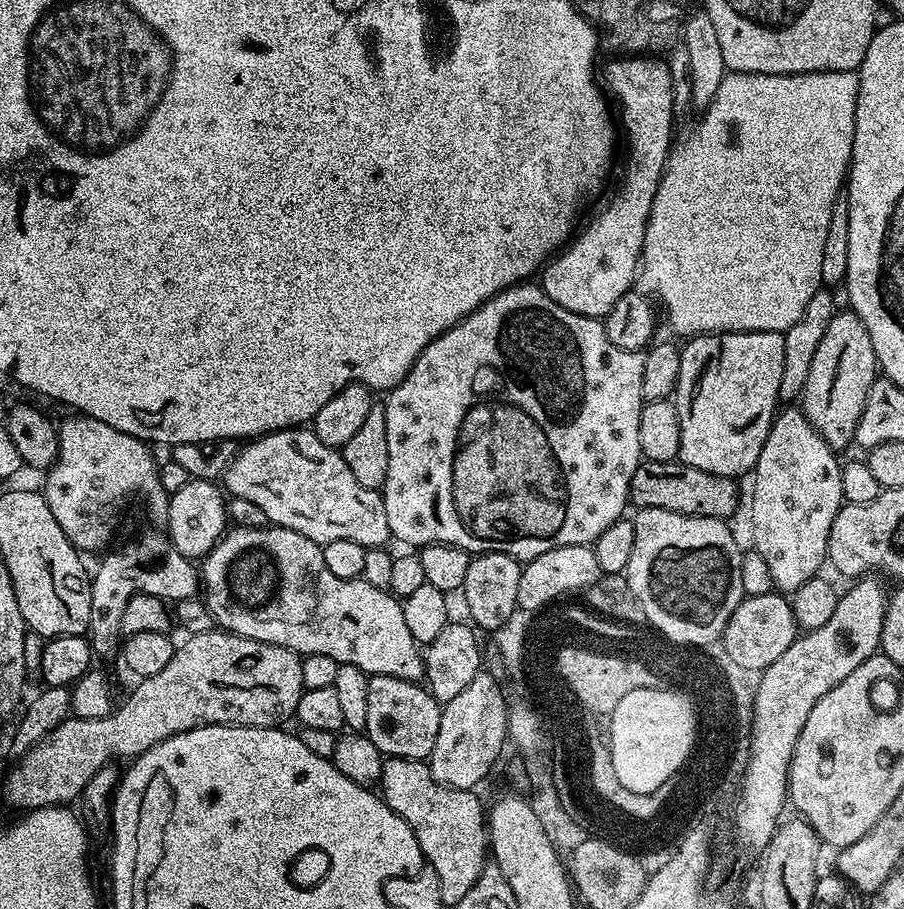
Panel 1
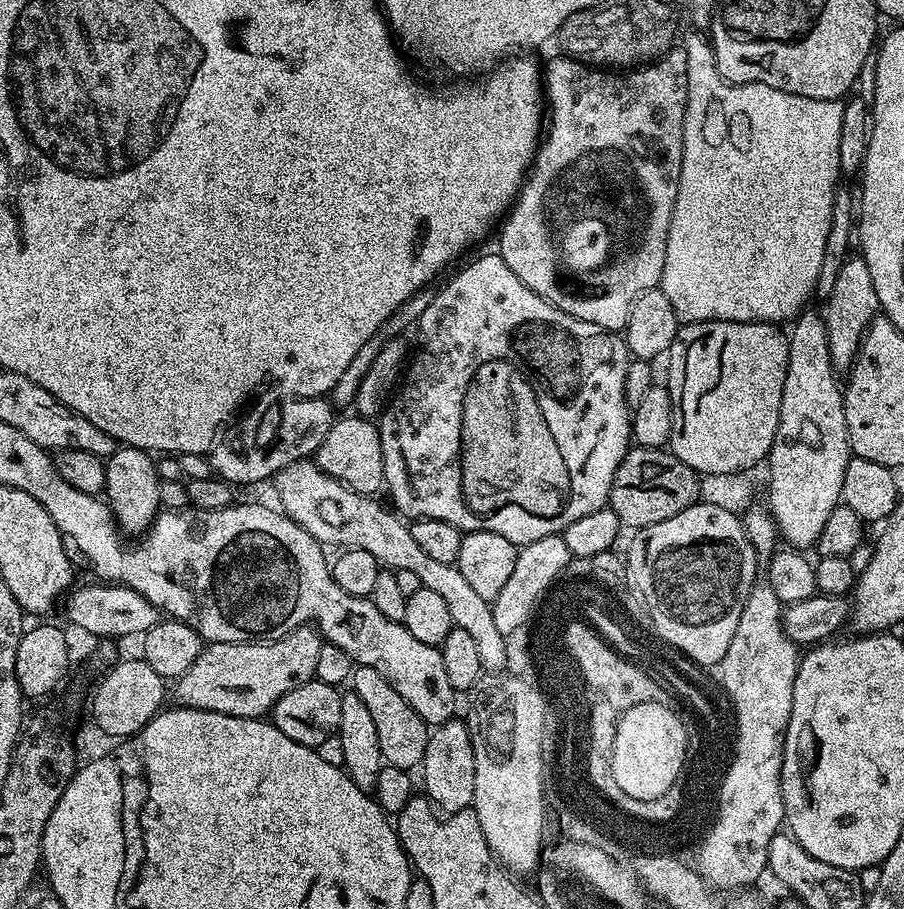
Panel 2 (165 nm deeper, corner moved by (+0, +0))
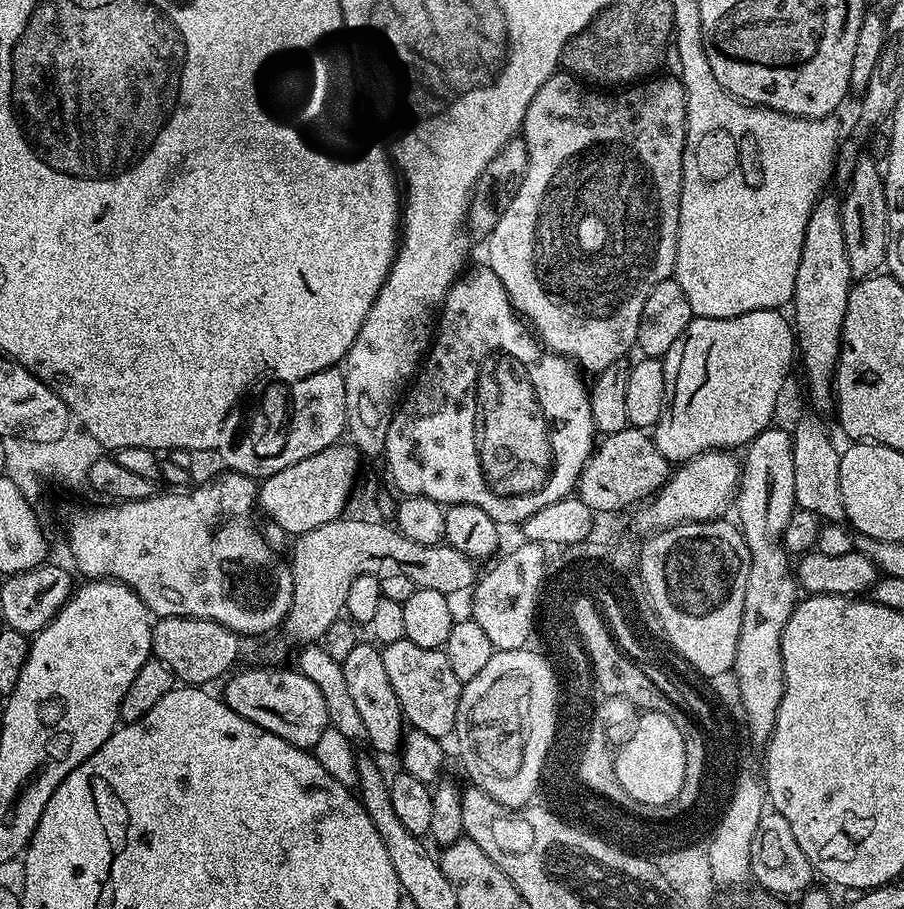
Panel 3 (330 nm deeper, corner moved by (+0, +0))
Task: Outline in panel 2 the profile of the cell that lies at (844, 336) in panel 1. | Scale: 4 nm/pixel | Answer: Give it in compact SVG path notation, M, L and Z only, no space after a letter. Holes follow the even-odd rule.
M856 254L845 260L838 270L838 278L834 278L834 290L830 290L825 304L828 305L822 308L822 315L826 326L826 342L830 348L830 362L837 370L851 369L860 352L860 343L864 341L864 331L876 319L880 306L863 256Z

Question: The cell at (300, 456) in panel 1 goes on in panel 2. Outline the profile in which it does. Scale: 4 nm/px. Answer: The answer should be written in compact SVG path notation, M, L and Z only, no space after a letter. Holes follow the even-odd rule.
M312 458L287 464L276 473L274 483L276 496L280 499L279 507L284 515L305 528L319 544L333 544L336 550L370 550L370 554L374 554L374 558L378 558L378 562L385 569L411 570L418 577L422 588L434 590L434 594L440 595L446 606L450 606L453 625L466 630L466 634L474 638L481 665L492 674L505 671L508 663L507 639L494 622L489 600L481 598L468 585L462 570L458 570L455 564L434 562L434 558L429 558L414 542L408 524L391 507L383 508L378 502L379 499L363 496L361 492L345 486L342 481L326 475Z

